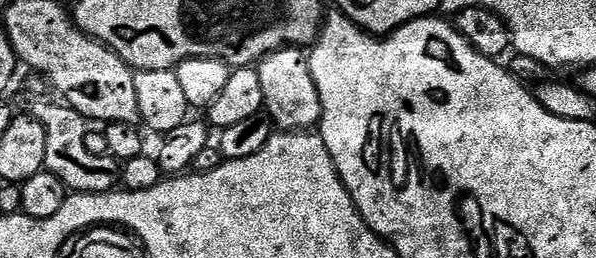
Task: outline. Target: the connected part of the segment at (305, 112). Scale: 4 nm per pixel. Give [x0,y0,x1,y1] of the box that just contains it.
[256,46,323,133]

